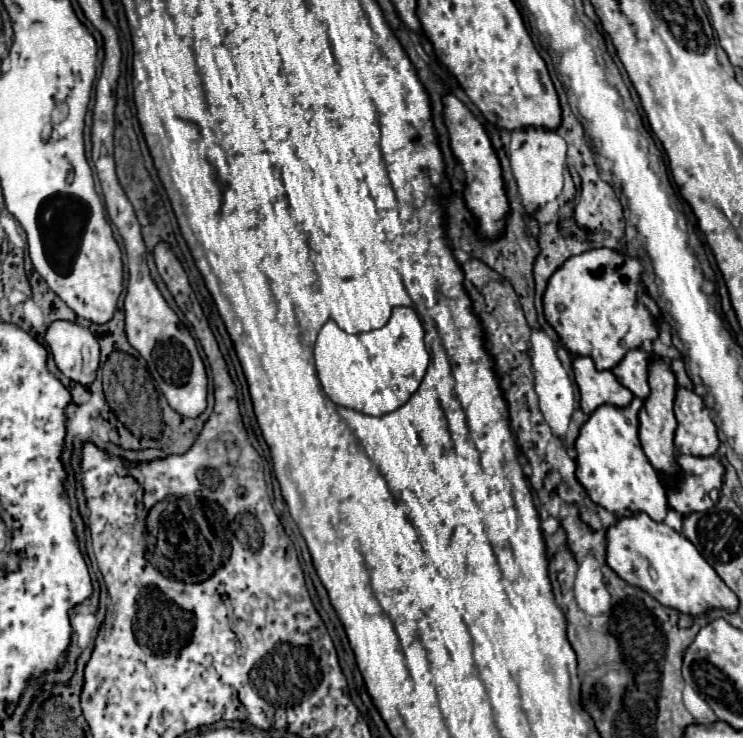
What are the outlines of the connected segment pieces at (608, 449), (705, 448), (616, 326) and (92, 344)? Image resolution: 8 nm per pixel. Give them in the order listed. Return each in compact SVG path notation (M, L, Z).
M634 398L626 408L602 404L590 414L588 422L580 428L576 438L576 480L584 486L590 500L598 506L626 516L630 512L646 512L652 520L662 522L668 504L666 488L658 478L658 472L648 462L638 440L638 410L642 400Z
M678 388L674 398L674 414L678 420L674 436L676 452L692 456L714 456L720 440L704 400L694 390Z
M594 248L572 256L554 272L542 298L544 316L570 354L590 356L598 370L610 370L628 350L640 348L644 340L654 340L658 336L654 318L640 302L640 274L640 260L608 248Z
M58 320L50 324L46 342L56 366L66 378L84 386L90 386L96 380L96 370L100 366L100 344L90 330L74 322Z

